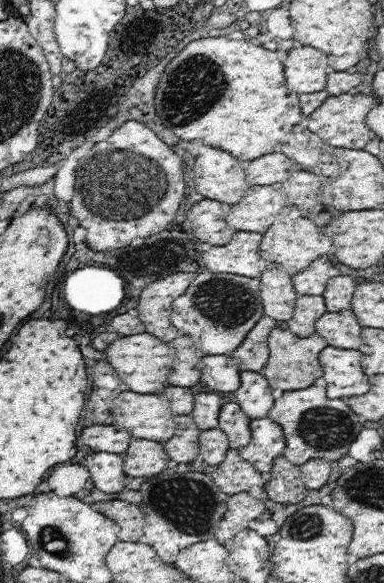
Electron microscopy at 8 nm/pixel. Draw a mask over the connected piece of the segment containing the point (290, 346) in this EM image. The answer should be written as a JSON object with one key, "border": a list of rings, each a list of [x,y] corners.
{"border":[[[273,329],[268,336],[269,358],[260,372],[267,377],[272,389],[294,391],[310,387],[317,379],[323,377],[318,355],[326,346],[327,342],[318,334],[301,338],[290,330]]]}

